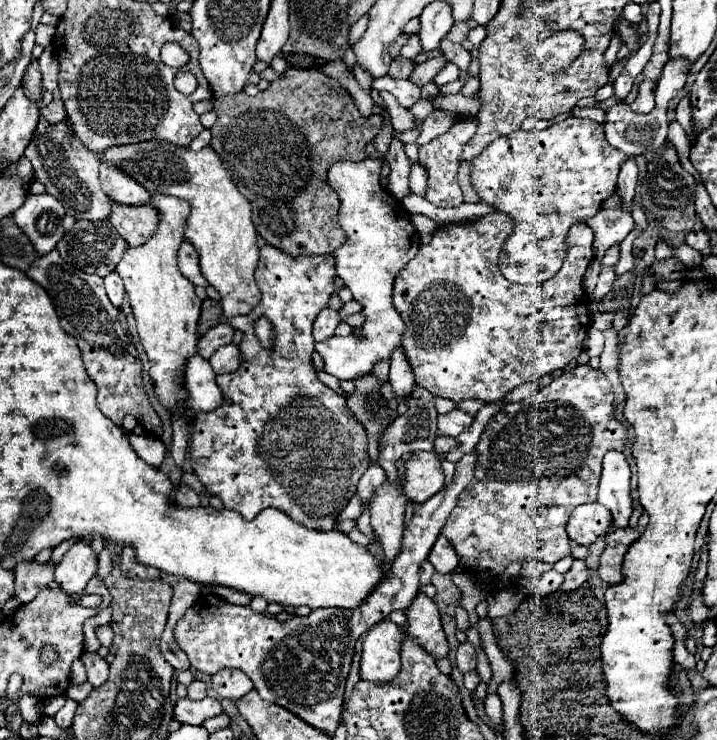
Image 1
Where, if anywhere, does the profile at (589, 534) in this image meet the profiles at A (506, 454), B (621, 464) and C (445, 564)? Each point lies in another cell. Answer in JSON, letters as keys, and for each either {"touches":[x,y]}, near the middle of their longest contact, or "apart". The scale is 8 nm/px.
{"A":{"touches":[570,515]},"B":{"touches":[607,509]},"C":"apart"}

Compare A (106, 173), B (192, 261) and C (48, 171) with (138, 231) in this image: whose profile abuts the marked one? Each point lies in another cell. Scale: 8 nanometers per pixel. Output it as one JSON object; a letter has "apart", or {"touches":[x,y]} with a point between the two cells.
{"A":{"touches":[128,204]},"B":"apart","C":{"touches":[110,209]}}

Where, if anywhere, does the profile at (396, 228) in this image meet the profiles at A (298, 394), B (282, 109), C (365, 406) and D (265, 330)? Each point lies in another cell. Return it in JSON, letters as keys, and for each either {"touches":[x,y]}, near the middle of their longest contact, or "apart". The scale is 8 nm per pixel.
{"A":{"touches":[335,263]},"B":{"touches":[338,197]},"C":{"touches":[363,377]},"D":"apart"}

